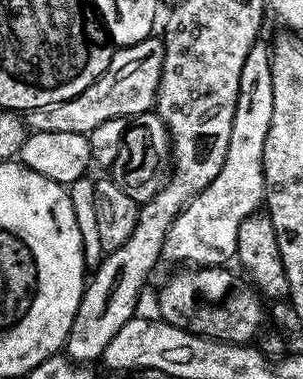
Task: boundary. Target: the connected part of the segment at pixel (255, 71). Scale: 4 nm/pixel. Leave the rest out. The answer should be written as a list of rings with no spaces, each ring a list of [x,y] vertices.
[[[265,40],[254,42],[248,59],[240,71],[240,91],[236,102],[236,115],[228,143],[228,155],[220,175],[197,193],[180,211],[164,239],[161,256],[170,261],[182,261],[186,267],[222,267],[238,251],[240,223],[259,212],[264,201],[264,139],[272,123],[272,63],[270,45]]]

